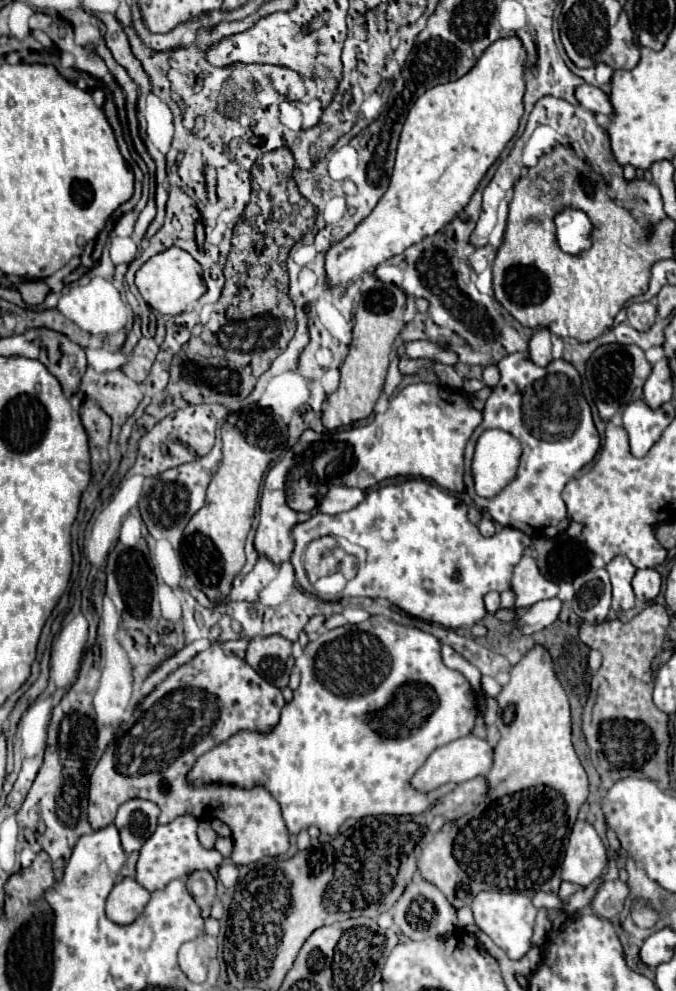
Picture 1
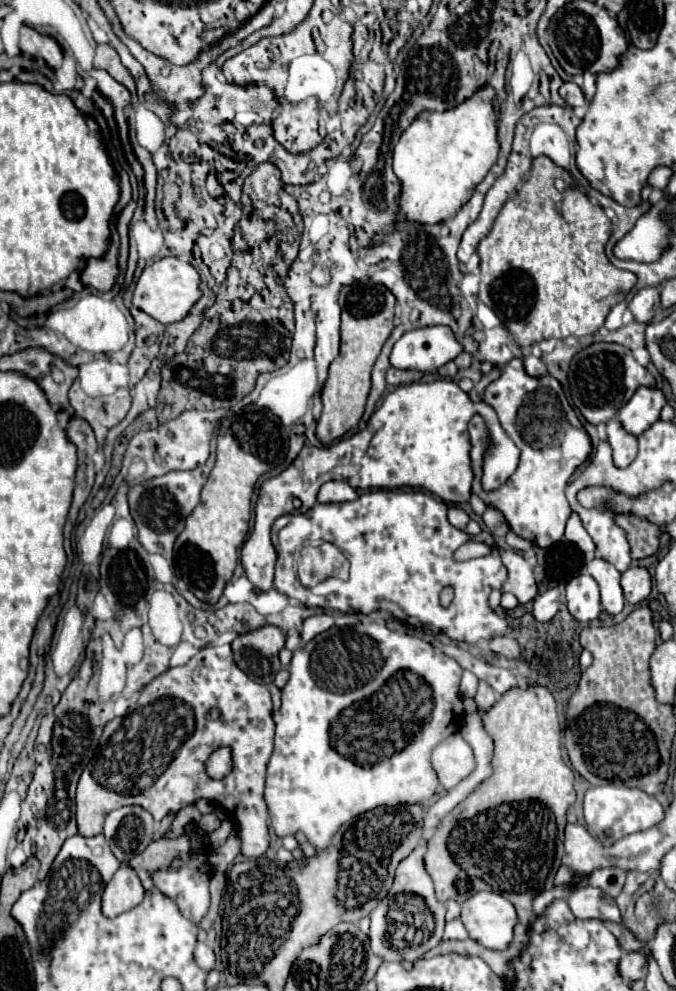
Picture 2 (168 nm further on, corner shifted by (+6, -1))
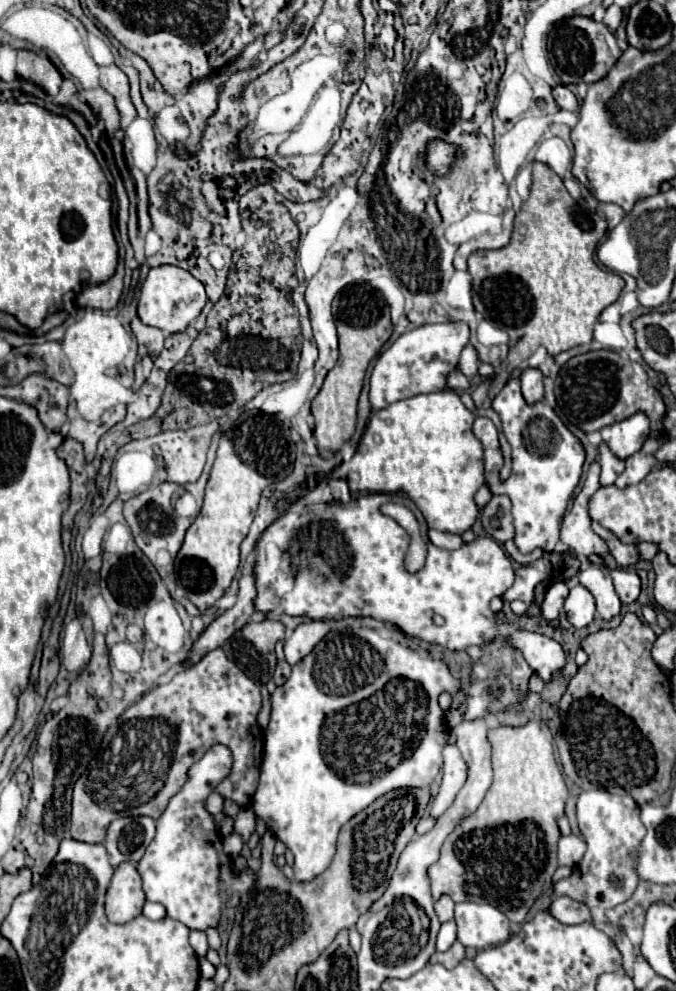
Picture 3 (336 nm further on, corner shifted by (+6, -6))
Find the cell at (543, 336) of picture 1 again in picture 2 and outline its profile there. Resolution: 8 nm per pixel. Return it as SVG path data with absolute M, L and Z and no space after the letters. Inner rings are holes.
M528 355L528 357L524 357L524 367L526 367L528 375L534 375L534 377L540 377L540 375L546 373L546 367L544 367L542 359L536 357L536 355Z

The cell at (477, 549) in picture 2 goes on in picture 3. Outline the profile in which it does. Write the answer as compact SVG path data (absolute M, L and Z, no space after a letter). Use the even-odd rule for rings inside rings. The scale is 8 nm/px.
M543 557L539 558L532 565L522 566L516 570L516 580L512 584L512 588L506 590L506 594L502 596L504 600L512 602L512 600L522 600L526 604L532 604L534 600L534 588L540 584L542 580L546 580L551 573L552 565Z

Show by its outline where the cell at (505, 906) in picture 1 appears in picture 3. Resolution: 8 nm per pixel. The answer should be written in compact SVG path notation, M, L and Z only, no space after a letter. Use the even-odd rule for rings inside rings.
M460 902L454 920L458 924L458 940L476 950L504 944L510 938L510 920L490 904Z

